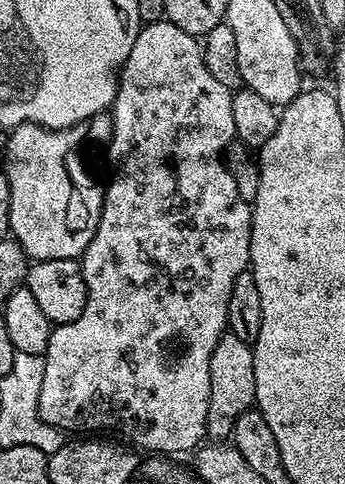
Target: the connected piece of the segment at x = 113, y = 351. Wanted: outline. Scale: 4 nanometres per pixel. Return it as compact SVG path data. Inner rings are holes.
M167 20L141 25L134 40L134 48L130 48L130 56L126 56L124 65L118 71L116 98L110 107L112 141L107 143L106 151L108 162L112 165L112 175L108 178L108 186L103 187L104 203L100 209L96 234L82 255L88 293L86 308L82 308L82 316L78 316L78 320L61 322L53 329L50 344L42 355L44 375L42 392L38 396L38 412L45 422L57 430L73 430L72 434L76 436L85 432L109 430L109 435L119 436L141 451L152 450L148 452L156 456L176 456L172 454L184 454L187 450L192 452L205 441L210 408L210 356L214 352L214 344L218 344L220 337L226 333L234 280L238 280L238 276L250 266L252 207L249 199L240 193L234 176L230 176L222 161L224 151L236 138L232 95L233 91L228 90L226 84L218 84L210 68L206 68L204 48L197 35L182 32L182 28Z

